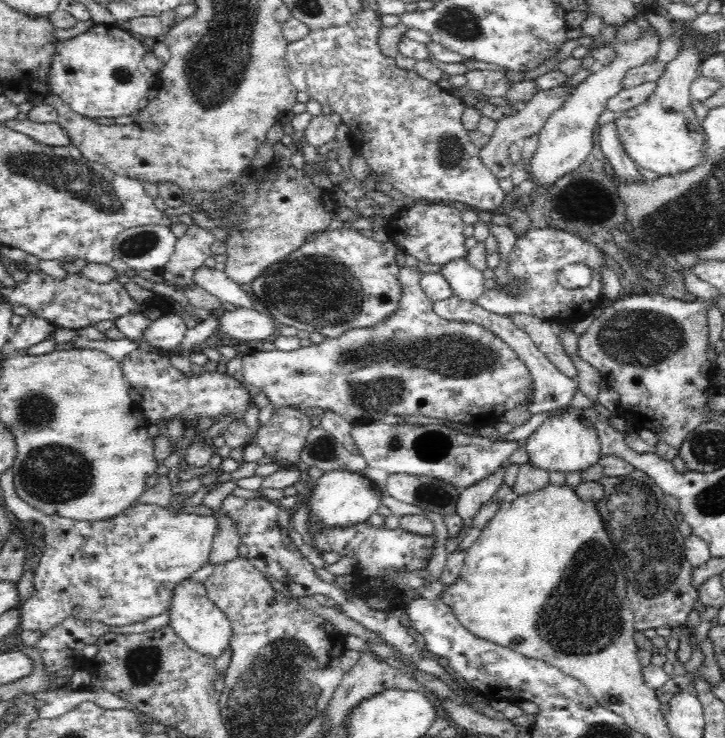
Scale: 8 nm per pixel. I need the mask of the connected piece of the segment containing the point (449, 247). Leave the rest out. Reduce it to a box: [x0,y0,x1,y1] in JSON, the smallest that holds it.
[384,202,467,266]

